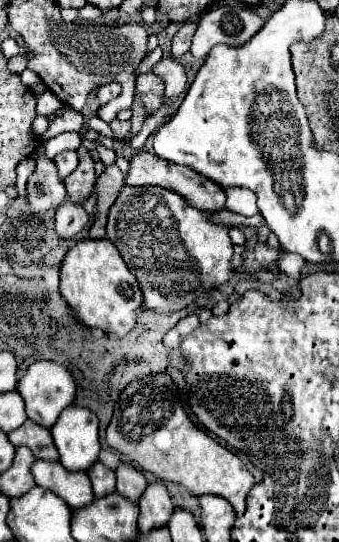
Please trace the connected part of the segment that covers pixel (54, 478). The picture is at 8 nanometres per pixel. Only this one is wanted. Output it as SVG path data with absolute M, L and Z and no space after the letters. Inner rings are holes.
M37 460L31 466L31 472L37 486L55 492L69 504L71 510L85 508L95 498L89 476L85 472L67 472L61 464L53 464L47 460Z

